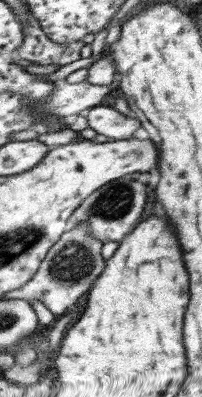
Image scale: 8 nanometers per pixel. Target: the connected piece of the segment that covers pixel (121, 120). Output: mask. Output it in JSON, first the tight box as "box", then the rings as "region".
{"box":[86,104,140,140],"region":[[[101,104],[89,108],[86,119],[92,134],[99,133],[114,140],[127,139],[140,126],[139,120],[131,113],[125,116],[113,107]]]}

